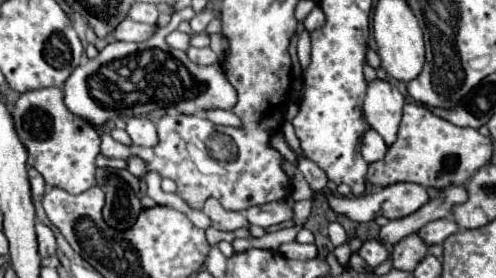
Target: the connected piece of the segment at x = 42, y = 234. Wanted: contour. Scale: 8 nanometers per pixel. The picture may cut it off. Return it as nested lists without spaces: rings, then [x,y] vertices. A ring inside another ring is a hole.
[[[37,222],[35,224],[35,230],[37,230],[37,242],[39,242],[39,256],[45,258],[45,256],[53,256],[57,246],[55,246],[55,236],[51,232],[49,226]]]

